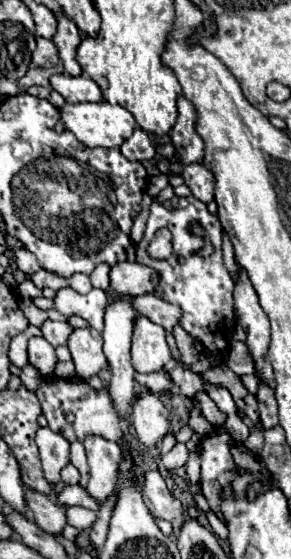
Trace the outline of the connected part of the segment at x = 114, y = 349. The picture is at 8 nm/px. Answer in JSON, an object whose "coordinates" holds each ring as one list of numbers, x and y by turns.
{"coordinates":[[120,298,110,302,106,316,104,316,104,354,108,358,108,366,112,372,112,378,108,380,108,394,112,396,112,406,116,408,116,412,120,412,120,416,128,416,130,410,130,402,134,398,134,390,136,390,136,382,134,382,134,368,130,362,130,338,132,338,132,328,134,328,134,320,136,320,136,310,132,308,132,298]]}

